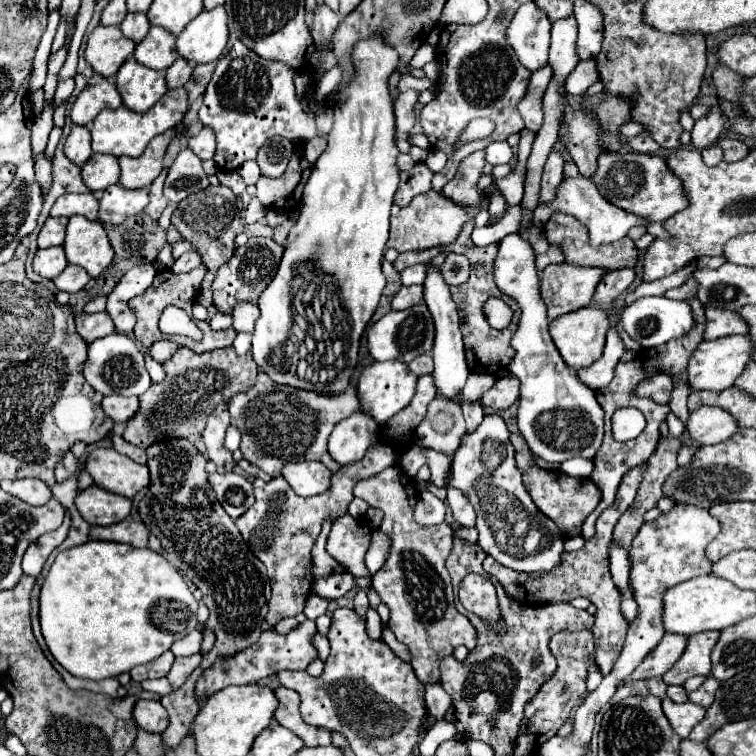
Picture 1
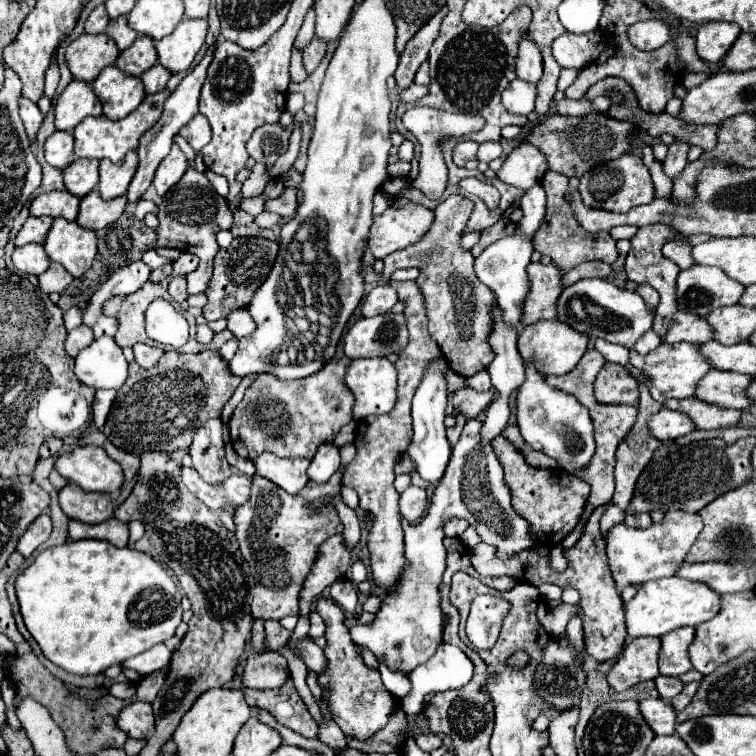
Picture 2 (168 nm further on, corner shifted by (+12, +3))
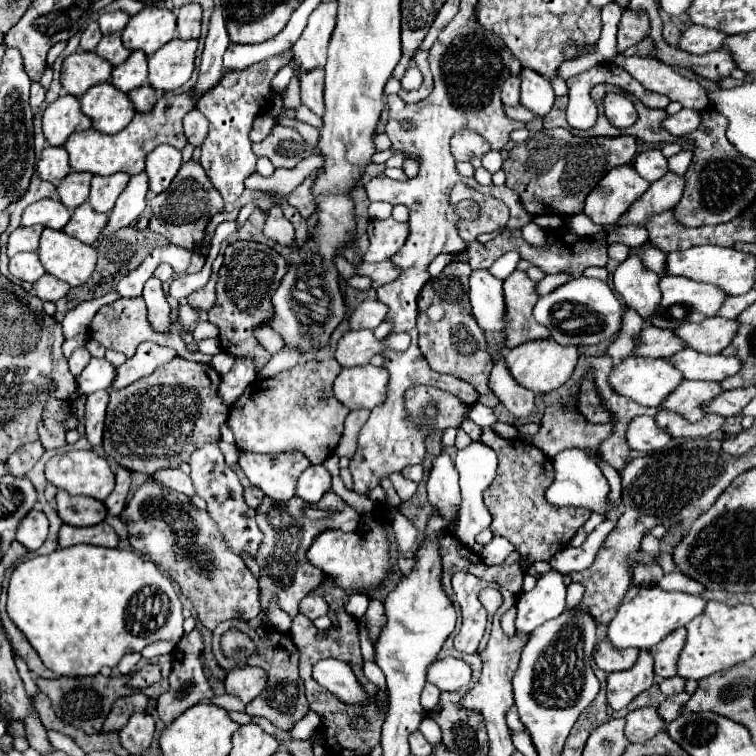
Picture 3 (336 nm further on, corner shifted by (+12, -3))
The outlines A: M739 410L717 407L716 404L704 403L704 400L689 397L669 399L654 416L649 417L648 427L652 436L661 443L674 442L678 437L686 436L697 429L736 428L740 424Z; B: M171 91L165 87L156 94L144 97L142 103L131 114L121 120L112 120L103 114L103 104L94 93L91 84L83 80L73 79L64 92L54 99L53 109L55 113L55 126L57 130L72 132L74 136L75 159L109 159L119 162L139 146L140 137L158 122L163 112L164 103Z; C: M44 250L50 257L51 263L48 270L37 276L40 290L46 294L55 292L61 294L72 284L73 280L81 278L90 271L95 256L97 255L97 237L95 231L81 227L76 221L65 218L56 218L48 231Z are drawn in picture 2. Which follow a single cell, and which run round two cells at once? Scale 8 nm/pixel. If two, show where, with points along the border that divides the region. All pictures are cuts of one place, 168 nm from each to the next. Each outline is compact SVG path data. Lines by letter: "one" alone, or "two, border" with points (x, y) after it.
A: two, border (662, 405), (683, 411), (692, 420), (696, 429)
B: two, border (102, 112), (100, 115), (87, 115), (72, 132)
C: two, border (51, 262), (56, 261), (75, 278)

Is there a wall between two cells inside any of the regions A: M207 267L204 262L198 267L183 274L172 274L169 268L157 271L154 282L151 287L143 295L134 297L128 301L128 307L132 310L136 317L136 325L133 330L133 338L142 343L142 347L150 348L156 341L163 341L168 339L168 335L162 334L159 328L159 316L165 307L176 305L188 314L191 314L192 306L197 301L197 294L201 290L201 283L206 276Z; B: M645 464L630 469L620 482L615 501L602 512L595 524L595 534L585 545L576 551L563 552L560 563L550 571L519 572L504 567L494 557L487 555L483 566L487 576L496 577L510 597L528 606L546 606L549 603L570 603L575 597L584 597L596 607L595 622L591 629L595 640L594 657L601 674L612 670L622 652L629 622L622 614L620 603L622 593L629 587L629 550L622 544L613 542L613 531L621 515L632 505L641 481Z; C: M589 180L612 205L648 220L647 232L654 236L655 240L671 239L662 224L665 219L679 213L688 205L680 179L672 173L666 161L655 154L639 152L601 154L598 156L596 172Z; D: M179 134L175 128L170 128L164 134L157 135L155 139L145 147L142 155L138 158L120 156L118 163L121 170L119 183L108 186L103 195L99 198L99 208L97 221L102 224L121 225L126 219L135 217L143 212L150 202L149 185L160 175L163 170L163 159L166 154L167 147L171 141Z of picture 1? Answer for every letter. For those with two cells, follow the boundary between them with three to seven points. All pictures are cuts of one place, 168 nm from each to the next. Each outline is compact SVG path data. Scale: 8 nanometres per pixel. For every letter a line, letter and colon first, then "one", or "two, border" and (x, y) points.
A: one
B: two, border (612, 541), (608, 550), (608, 568), (613, 582), (622, 592)
C: one
D: two, border (118, 185), (124, 189), (148, 188)

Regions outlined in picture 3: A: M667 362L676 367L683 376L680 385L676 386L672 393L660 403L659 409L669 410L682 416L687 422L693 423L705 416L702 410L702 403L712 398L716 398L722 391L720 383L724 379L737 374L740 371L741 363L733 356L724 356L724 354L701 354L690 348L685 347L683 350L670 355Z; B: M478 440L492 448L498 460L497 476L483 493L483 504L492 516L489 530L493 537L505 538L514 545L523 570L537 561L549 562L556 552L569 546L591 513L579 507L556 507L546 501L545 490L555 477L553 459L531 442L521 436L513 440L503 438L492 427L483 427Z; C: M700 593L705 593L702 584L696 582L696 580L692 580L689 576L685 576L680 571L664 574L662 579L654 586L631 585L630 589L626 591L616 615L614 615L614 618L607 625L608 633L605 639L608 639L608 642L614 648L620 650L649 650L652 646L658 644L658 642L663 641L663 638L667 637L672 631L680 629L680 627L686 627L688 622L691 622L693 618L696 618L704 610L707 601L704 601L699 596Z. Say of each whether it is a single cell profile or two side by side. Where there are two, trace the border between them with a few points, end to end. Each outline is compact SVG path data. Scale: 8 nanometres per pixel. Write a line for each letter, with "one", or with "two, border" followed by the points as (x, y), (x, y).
A: two, border (683, 379), (709, 380), (718, 383)
B: one
C: two, border (656, 585), (667, 591), (685, 591), (698, 595)

